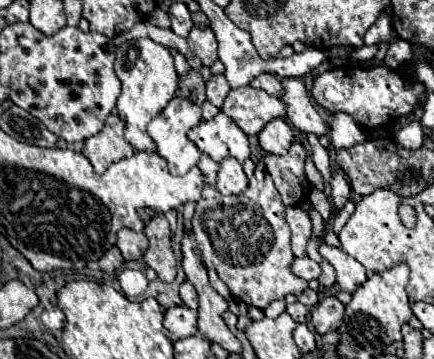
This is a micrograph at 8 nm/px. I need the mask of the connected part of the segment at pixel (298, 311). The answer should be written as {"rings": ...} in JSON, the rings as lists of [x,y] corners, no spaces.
{"rings":[[[300,302],[288,304],[286,312],[298,323],[306,323],[307,321],[308,308]]]}

